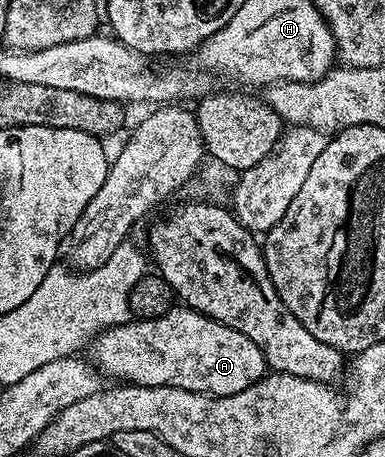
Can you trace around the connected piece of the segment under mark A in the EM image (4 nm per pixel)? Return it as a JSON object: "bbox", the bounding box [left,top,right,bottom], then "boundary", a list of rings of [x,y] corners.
{"bbox":[90,307,268,397],"boundary":[[[174,307],[160,318],[130,319],[123,325],[99,332],[91,338],[90,349],[91,364],[108,378],[117,377],[113,379],[132,385],[177,387],[194,393],[209,393],[213,397],[237,395],[237,391],[245,391],[250,385],[257,384],[268,372],[267,360],[263,358],[261,347],[257,347],[253,339],[241,335],[241,331],[233,327],[225,327],[209,319],[204,313],[186,307]]]}

